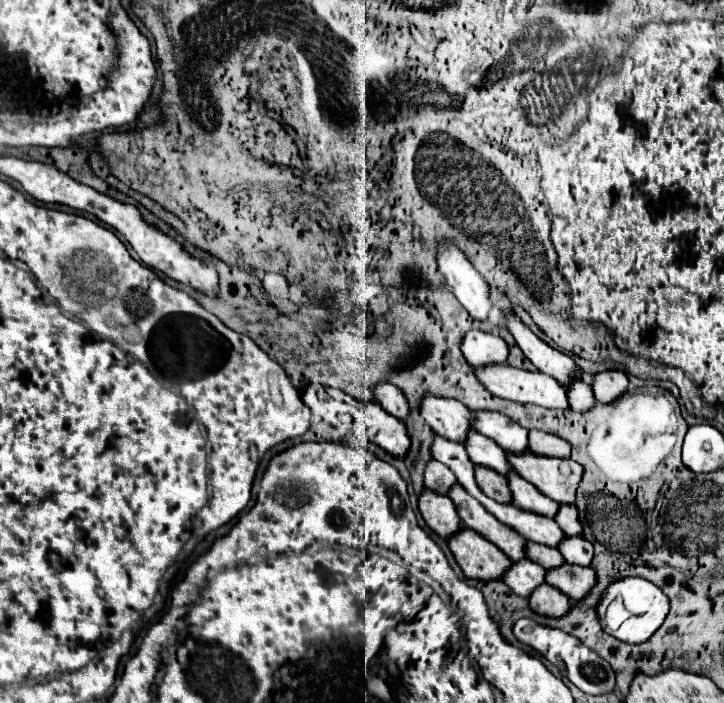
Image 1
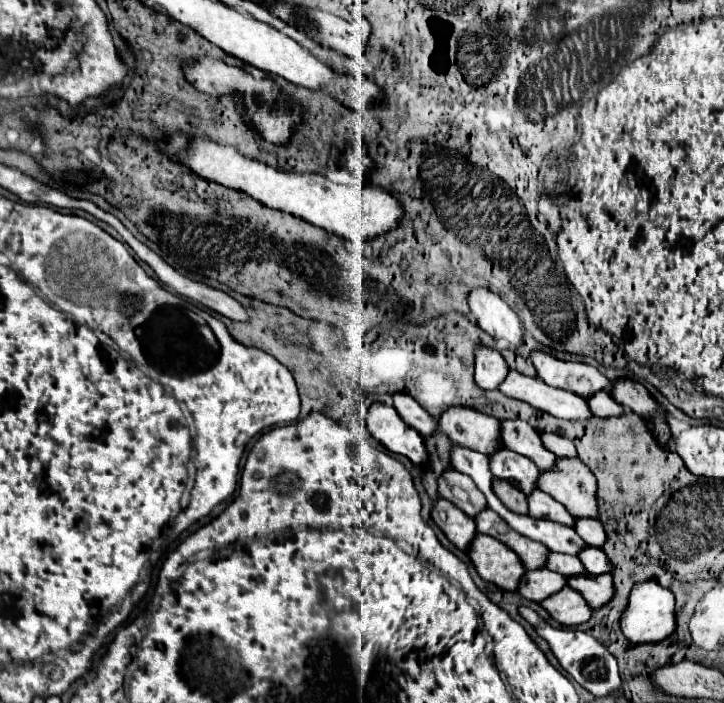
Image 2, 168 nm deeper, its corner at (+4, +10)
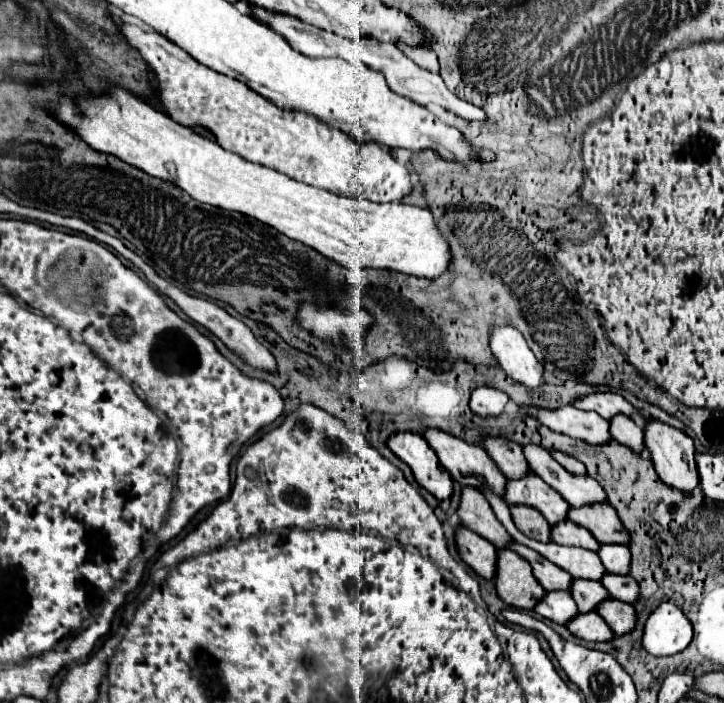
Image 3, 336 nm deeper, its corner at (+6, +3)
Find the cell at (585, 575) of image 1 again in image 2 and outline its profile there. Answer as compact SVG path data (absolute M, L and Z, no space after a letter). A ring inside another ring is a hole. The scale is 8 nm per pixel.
M579 574L577 578L567 578L569 588L577 590L591 608L599 608L609 598L613 596L613 582L611 574L599 574L599 576L589 576L589 574Z

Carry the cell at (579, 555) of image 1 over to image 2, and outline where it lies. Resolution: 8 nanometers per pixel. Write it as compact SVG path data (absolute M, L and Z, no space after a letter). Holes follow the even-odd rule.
M585 546L585 550L581 550L581 554L577 554L585 566L585 570L589 574L603 574L611 570L611 564L605 556L605 552L597 546Z

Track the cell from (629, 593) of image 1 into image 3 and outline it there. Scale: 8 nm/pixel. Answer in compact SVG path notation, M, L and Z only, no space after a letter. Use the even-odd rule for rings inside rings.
M663 601L647 619L645 635L643 635L643 647L657 657L677 655L693 639L693 625L683 615L683 611L671 603Z

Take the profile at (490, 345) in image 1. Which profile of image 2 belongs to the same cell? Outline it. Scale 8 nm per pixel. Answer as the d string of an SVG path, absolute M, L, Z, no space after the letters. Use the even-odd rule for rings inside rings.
M479 344L475 348L475 382L483 390L495 390L507 376L509 366L499 350Z

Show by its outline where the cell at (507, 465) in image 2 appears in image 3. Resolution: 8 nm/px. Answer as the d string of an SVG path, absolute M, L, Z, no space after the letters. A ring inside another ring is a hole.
M529 473L527 477L523 477L519 481L509 481L505 503L533 507L533 509L541 511L543 517L551 525L565 521L567 513L571 509L571 505L555 489L547 487L545 481L541 477L537 477L535 473Z

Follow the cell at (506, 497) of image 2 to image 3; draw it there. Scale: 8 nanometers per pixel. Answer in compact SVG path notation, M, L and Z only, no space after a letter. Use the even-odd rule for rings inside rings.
M513 505L511 515L513 515L517 529L523 531L527 537L543 541L543 543L551 543L551 525L547 523L547 519L541 517L541 513L537 509Z

